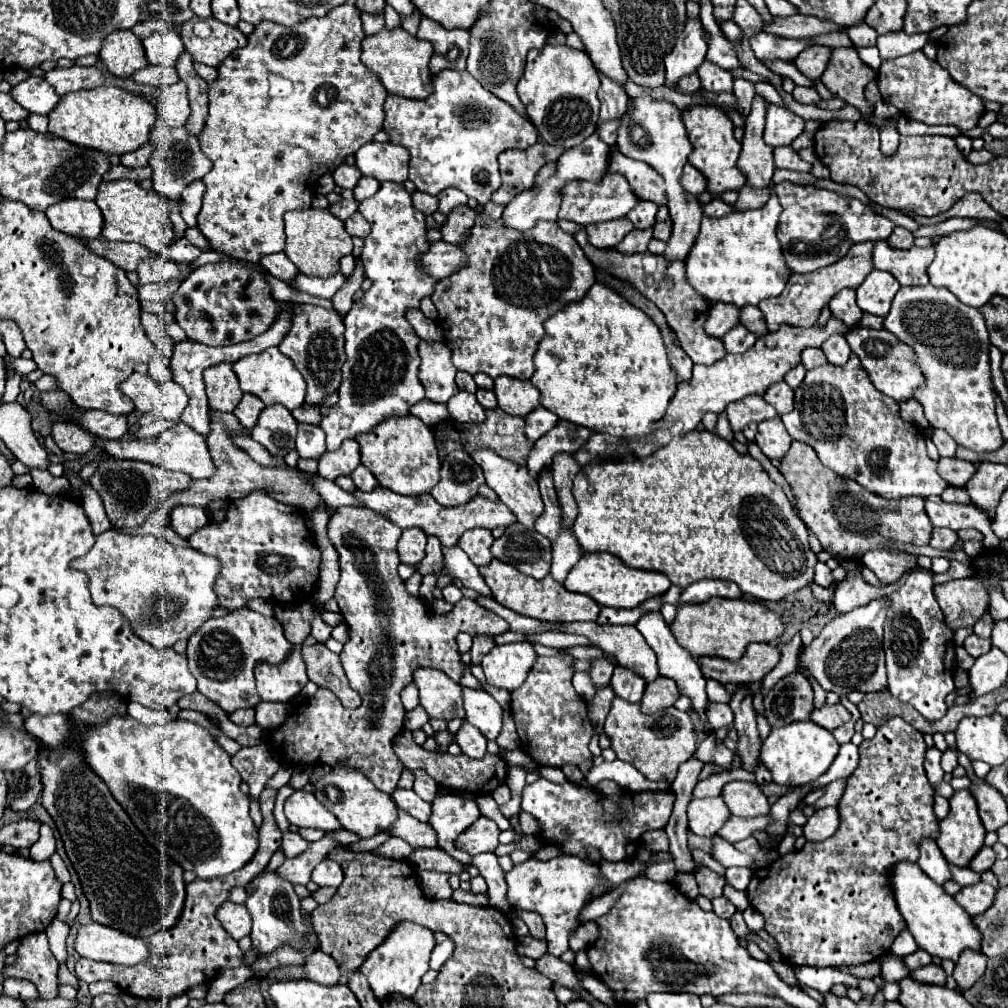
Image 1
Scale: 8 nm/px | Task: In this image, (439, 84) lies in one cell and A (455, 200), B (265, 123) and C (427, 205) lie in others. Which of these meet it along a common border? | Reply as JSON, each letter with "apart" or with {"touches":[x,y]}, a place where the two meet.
{"A":{"touches":[454,188]},"B":{"touches":[383,112]},"C":{"touches":[427,193]}}

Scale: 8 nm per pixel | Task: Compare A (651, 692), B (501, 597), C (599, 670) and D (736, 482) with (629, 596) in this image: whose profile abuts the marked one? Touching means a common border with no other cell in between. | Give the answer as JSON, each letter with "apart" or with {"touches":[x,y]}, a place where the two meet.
{"A":"apart","B":{"touches":[582,594]},"C":"apart","D":{"touches":[631,566]}}

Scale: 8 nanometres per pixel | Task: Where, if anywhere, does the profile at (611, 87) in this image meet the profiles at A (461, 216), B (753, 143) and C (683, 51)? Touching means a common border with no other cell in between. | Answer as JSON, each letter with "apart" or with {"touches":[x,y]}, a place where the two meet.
{"A":"apart","B":"apart","C":"apart"}

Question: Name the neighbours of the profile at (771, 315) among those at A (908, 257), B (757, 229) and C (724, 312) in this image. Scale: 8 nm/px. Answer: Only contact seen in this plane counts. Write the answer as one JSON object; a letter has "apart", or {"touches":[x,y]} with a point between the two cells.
{"A":{"touches":[872,255]},"B":{"touches":[777,294]},"C":"apart"}

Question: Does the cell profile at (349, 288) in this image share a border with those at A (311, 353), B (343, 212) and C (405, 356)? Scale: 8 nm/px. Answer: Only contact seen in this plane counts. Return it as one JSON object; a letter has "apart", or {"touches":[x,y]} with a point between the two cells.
{"A":{"touches":[337,313]},"B":"apart","C":{"touches":[362,266]}}

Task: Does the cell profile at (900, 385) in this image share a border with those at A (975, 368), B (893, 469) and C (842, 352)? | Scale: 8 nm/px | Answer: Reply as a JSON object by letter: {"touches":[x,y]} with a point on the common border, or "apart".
{"A":{"touches":[912,357]},"B":{"touches":[870,379]},"C":{"touches":[848,345]}}

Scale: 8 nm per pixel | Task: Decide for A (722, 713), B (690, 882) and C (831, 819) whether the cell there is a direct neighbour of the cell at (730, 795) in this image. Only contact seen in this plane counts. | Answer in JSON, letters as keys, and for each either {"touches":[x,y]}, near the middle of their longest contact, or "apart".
{"A":"apart","B":"apart","C":"apart"}

